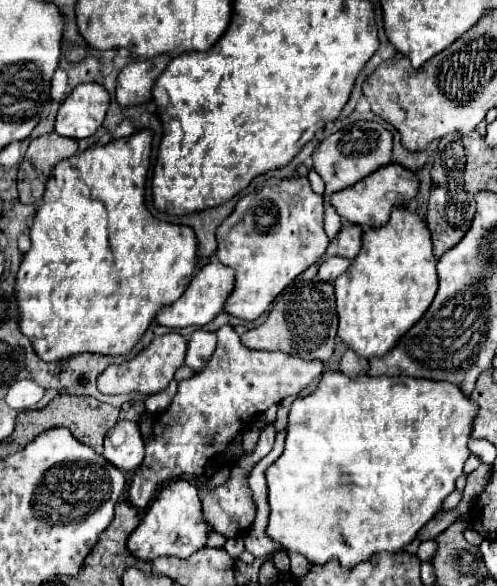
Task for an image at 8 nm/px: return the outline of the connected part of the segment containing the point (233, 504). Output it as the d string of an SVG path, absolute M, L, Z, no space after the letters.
M267 426L261 430L261 436L259 436L259 442L257 442L257 448L255 452L249 456L249 458L239 458L231 470L231 478L223 484L223 486L217 486L213 490L203 490L203 514L205 514L205 520L211 524L211 528L227 538L233 538L233 536L241 536L253 522L255 518L255 504L251 500L251 490L247 486L247 476L251 472L251 468L271 452L273 448L273 442L275 442L275 428L273 426Z

